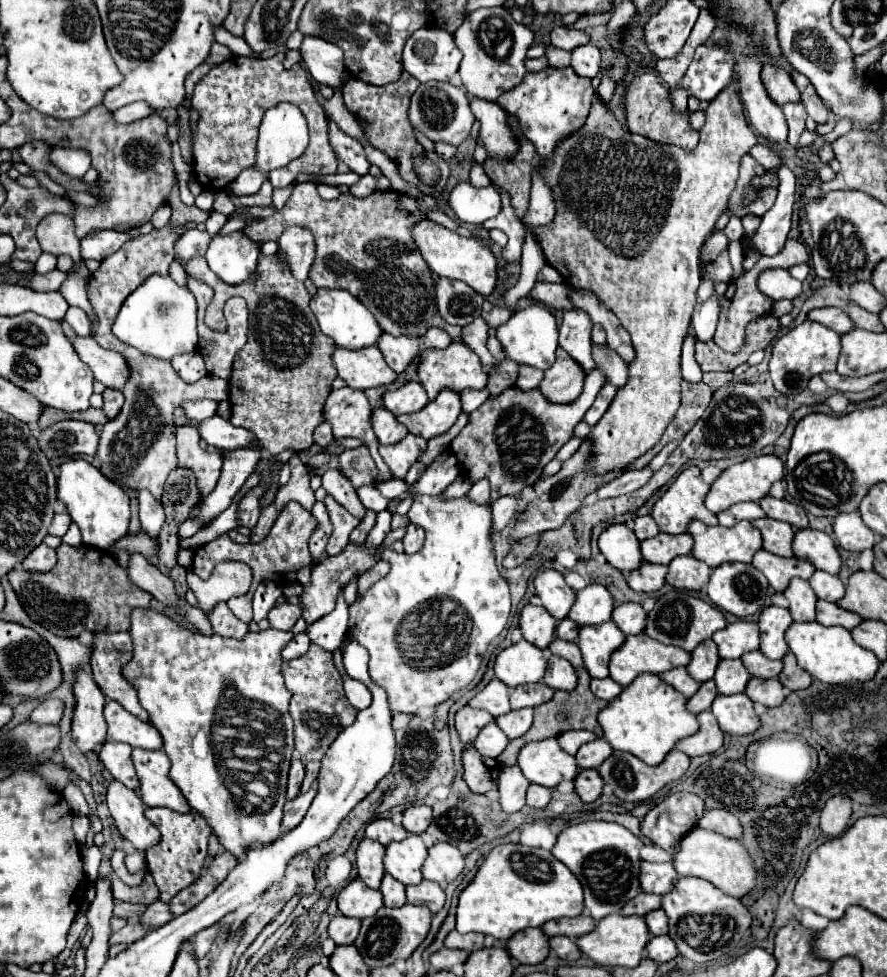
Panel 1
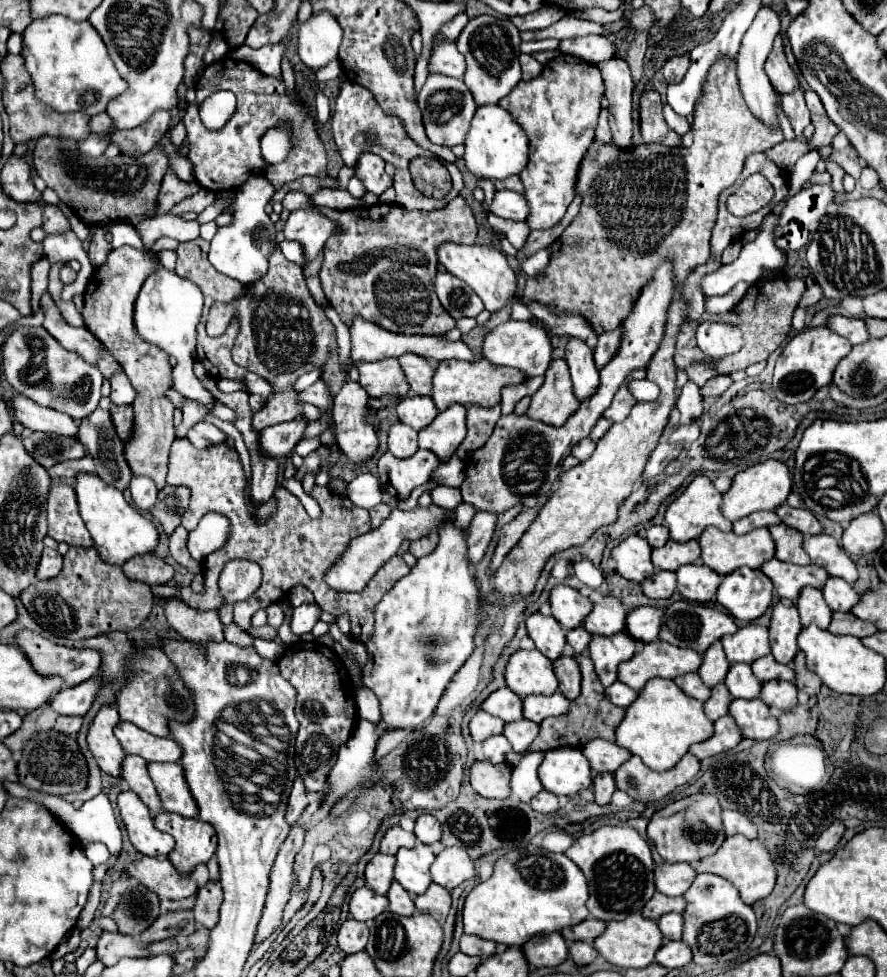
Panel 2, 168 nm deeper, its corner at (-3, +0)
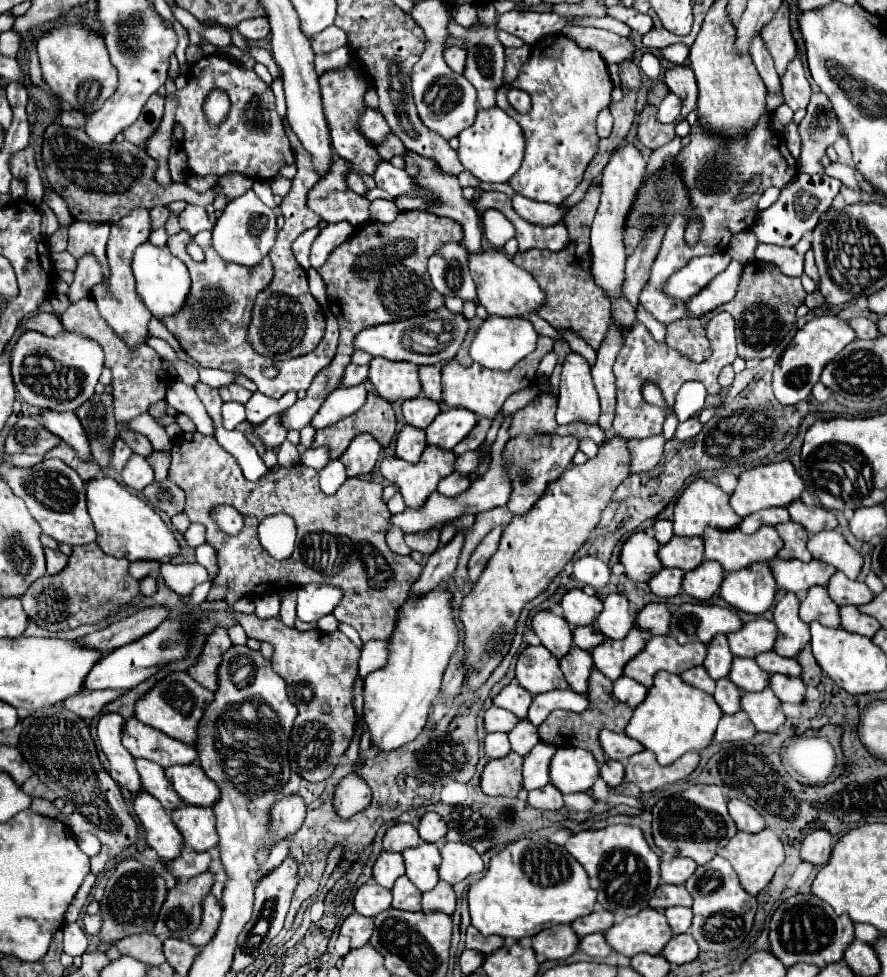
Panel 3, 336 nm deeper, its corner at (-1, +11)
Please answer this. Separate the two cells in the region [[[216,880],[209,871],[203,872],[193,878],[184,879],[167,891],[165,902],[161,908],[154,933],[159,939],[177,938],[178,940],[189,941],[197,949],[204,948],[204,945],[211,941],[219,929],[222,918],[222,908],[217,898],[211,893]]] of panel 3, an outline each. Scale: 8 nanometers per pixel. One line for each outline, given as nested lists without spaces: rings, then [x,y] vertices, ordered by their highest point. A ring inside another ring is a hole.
[[[209,871],[184,879],[167,891],[154,933],[159,939],[188,941],[202,921],[203,900],[211,893],[216,880]]]
[[[210,893],[204,897],[202,908],[202,921],[199,928],[191,933],[188,941],[197,949],[204,948],[204,945],[211,941],[216,934],[216,929],[219,929],[219,924],[222,918],[222,908],[219,906],[217,898]]]

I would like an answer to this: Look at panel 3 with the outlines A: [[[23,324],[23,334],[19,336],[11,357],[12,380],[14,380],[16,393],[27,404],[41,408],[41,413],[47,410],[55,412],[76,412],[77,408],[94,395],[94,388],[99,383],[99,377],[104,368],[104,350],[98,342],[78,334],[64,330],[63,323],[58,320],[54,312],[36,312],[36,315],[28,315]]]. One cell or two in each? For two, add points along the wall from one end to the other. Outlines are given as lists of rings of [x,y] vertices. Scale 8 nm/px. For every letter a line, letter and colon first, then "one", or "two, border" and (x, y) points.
A: two, border (64, 330), (54, 335), (45, 335), (40, 331), (30, 329), (25, 331)

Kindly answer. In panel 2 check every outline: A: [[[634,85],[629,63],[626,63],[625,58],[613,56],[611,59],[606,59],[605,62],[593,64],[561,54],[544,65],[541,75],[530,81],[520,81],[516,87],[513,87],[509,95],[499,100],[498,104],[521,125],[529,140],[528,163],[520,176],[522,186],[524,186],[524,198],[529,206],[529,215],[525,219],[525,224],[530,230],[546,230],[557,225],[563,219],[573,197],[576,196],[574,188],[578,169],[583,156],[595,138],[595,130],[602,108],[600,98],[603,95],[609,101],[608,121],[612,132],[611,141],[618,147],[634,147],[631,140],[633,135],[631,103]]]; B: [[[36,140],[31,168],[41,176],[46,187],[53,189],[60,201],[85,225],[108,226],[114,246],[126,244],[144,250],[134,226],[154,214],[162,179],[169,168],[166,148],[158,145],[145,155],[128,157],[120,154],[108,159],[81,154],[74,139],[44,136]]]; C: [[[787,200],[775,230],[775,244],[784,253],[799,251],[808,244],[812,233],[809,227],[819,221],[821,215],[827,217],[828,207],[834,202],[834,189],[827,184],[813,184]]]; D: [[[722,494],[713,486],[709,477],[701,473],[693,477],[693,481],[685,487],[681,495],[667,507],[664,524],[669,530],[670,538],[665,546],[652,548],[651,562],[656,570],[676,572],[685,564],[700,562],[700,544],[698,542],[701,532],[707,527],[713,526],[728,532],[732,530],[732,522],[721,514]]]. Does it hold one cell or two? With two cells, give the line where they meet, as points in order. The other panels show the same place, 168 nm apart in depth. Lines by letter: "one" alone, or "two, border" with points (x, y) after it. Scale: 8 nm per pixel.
A: two, border (597, 64), (596, 67), (603, 81), (603, 94)
B: two, border (107, 225), (125, 220), (133, 226)
C: one
D: two, border (669, 538), (679, 542), (692, 539), (697, 540)

